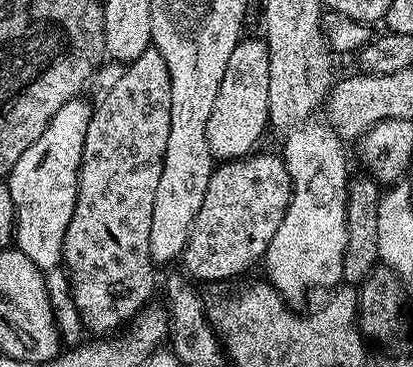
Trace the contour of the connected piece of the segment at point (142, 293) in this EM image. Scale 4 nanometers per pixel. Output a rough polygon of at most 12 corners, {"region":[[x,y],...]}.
{"region":[[153,47],[101,94],[62,265],[81,324],[151,304],[172,123]]}

